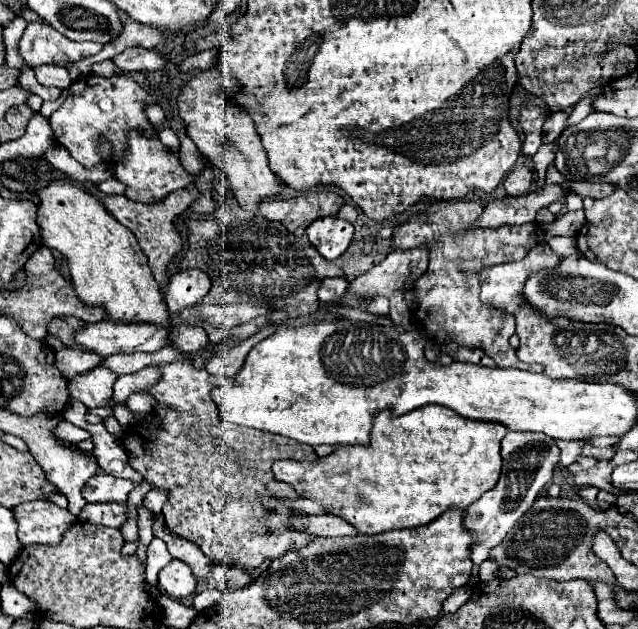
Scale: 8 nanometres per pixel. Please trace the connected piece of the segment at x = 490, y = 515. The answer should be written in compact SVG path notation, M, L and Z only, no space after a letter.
M507 433L501 443L501 457L503 473L497 485L483 497L473 501L463 513L463 527L473 537L473 573L477 573L479 565L489 559L489 551L503 543L505 535L513 529L513 525L523 517L523 513L533 505L535 497L551 481L553 467L559 461L559 447L555 445L555 441L551 441L551 437L543 437L541 433Z

